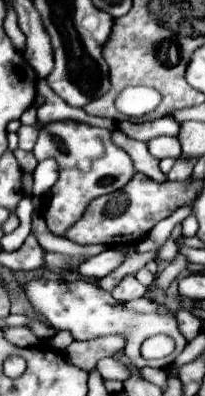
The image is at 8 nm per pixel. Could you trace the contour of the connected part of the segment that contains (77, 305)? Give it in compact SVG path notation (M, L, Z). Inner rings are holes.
M31 281L25 285L25 293L31 301L31 305L45 315L45 319L57 329L67 329L73 333L75 339L93 339L93 337L101 337L101 335L111 335L111 333L123 333L127 337L127 345L125 345L125 353L131 357L131 361L137 367L167 367L175 361L175 357L183 351L183 347L187 345L187 341L183 339L183 335L177 329L177 321L175 315L171 311L167 311L163 305L157 305L155 301L143 297L143 299L135 299L131 303L115 303L115 299L101 291L99 287L95 287L95 281L69 281L69 283L59 283L59 281ZM157 333L165 333L169 337L173 337L175 341L175 351L173 355L165 357L165 359L155 359L155 361L145 361L139 355L139 347L141 343Z

